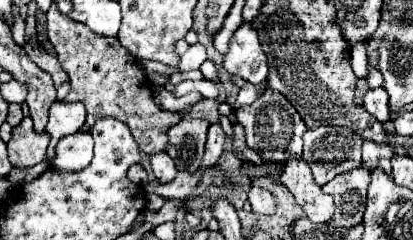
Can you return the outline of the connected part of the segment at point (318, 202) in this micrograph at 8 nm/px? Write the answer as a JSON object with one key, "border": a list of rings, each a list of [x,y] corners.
{"border":[[[290,157],[278,183],[288,187],[312,223],[326,223],[334,215],[334,199],[324,195],[322,189],[314,183],[312,171],[304,159]]]}

